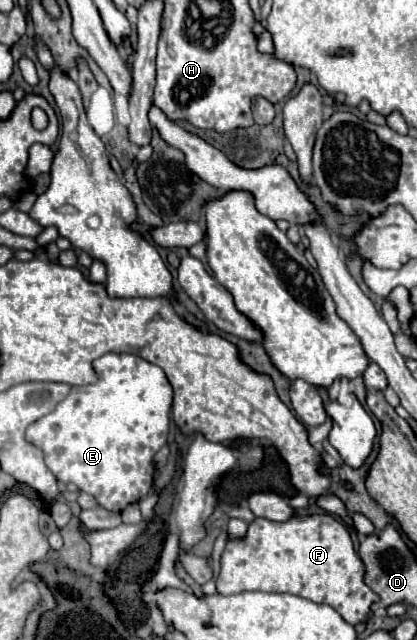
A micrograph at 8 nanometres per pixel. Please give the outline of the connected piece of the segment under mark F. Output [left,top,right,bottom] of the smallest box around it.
[217,515,377,623]

